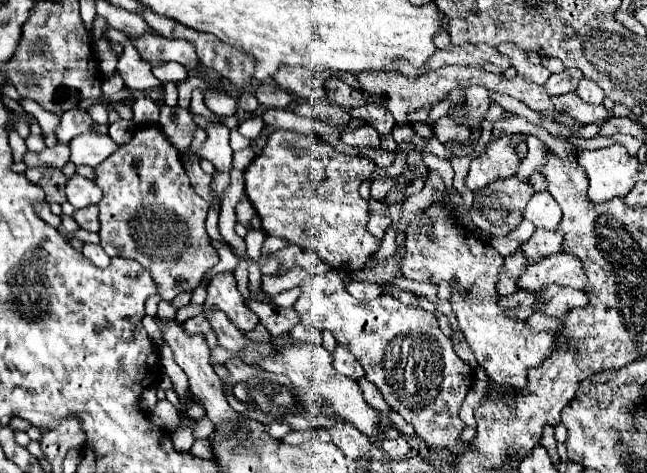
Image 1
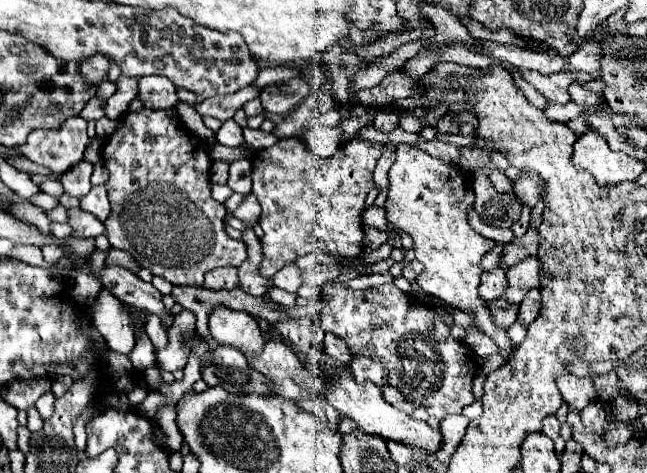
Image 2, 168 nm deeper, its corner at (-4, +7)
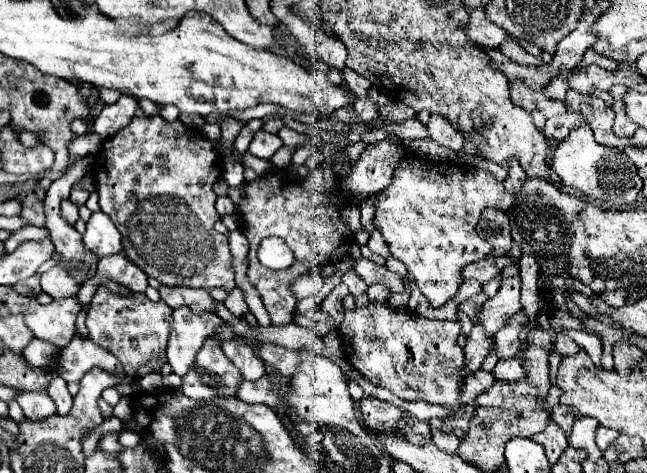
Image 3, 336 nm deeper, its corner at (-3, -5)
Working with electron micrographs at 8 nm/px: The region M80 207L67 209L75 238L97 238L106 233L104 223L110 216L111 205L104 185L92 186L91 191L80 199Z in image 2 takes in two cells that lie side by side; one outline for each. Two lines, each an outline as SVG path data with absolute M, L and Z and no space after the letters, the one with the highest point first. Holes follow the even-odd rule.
M104 185L92 186L91 191L84 198L81 198L80 202L81 209L90 213L92 217L97 218L101 223L105 223L107 217L110 216L111 205Z
M81 207L67 209L69 218L68 224L71 225L73 232L70 236L75 238L97 238L97 236L106 233L104 223L97 220L85 212Z

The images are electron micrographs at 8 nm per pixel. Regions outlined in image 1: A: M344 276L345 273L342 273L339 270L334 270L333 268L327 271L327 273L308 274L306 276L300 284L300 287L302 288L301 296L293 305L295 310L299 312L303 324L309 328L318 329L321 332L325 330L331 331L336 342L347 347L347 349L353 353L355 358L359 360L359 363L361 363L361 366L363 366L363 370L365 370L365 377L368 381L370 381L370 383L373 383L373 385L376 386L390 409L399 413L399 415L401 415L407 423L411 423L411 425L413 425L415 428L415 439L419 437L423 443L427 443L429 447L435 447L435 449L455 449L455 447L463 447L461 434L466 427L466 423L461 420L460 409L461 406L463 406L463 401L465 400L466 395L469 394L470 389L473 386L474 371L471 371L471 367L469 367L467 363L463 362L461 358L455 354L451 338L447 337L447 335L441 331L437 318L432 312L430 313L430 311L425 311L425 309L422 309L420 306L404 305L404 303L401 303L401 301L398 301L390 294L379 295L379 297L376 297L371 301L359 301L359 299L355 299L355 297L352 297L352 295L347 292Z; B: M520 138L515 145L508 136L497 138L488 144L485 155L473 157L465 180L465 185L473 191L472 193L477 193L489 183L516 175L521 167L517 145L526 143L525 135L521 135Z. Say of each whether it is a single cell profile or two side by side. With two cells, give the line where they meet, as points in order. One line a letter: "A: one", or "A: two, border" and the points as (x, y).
A: one
B: one

